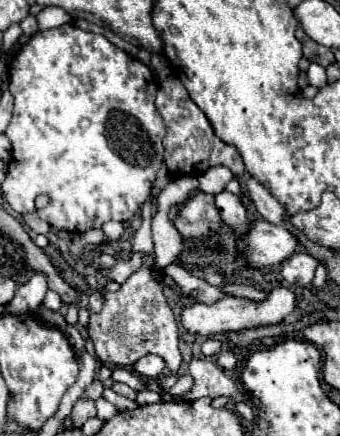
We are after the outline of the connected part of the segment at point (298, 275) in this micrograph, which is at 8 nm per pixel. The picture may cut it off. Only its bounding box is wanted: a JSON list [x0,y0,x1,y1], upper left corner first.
[282,251,320,287]

